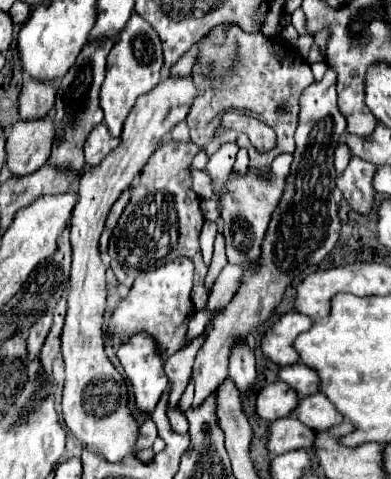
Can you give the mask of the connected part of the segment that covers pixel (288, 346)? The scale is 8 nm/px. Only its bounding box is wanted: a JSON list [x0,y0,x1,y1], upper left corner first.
[261,312,313,366]

